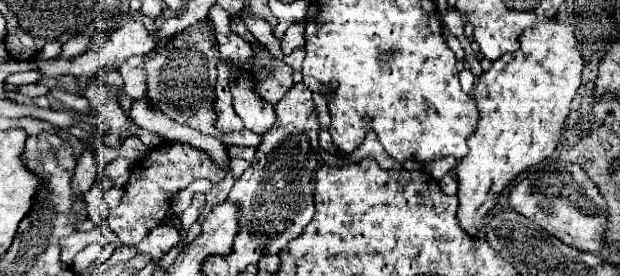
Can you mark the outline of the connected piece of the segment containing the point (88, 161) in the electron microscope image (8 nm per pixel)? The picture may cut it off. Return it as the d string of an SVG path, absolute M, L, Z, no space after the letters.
M82 153L78 165L76 165L76 171L74 171L74 177L72 177L72 189L74 193L80 197L80 195L86 195L96 179L96 173L98 173L98 165L94 161L94 157L90 153Z

